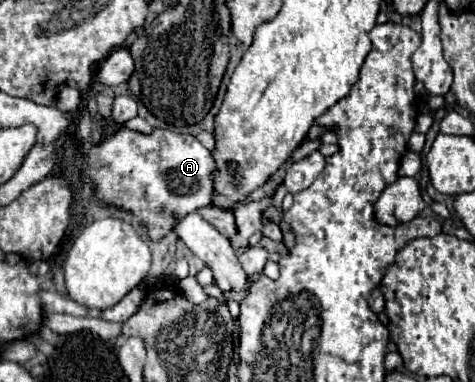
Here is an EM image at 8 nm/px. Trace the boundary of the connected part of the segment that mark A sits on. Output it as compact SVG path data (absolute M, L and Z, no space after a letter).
M122 128L116 134L104 138L102 144L98 144L98 146L88 144L86 156L88 158L84 162L82 154L78 154L78 168L90 170L90 176L92 176L98 196L104 202L112 202L112 204L136 214L146 224L146 232L152 240L160 240L174 228L172 212L190 214L190 212L198 210L198 206L206 206L212 202L216 162L214 162L210 150L206 150L190 134L174 134L168 130L154 130L152 136L144 136L144 134L132 132L128 128Z

